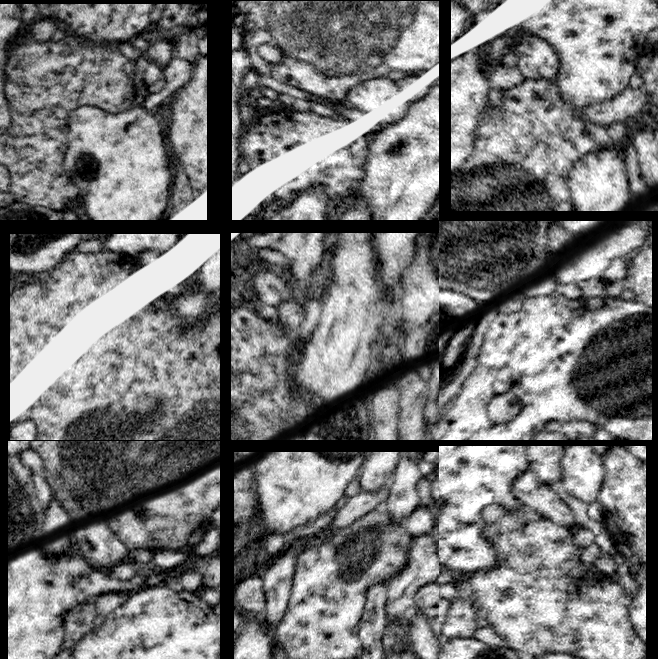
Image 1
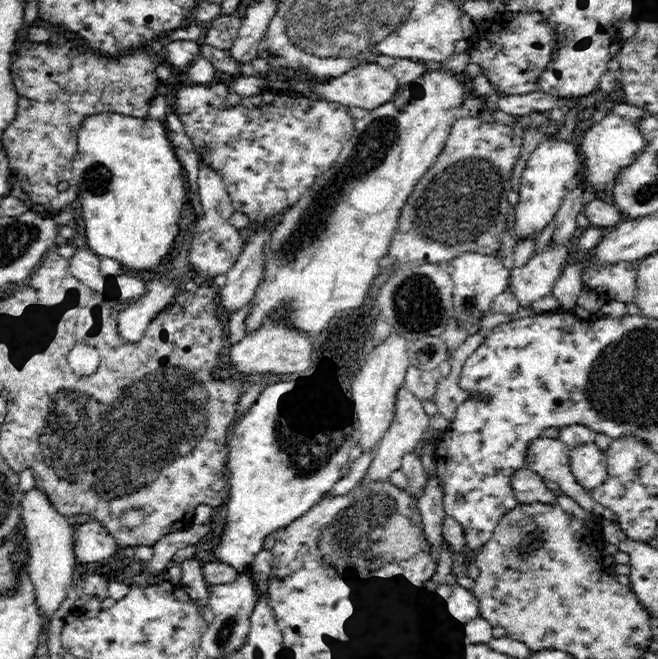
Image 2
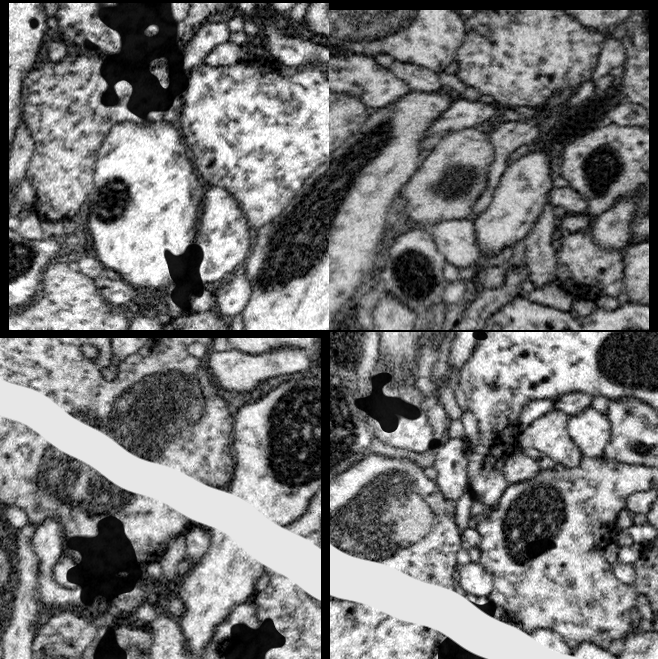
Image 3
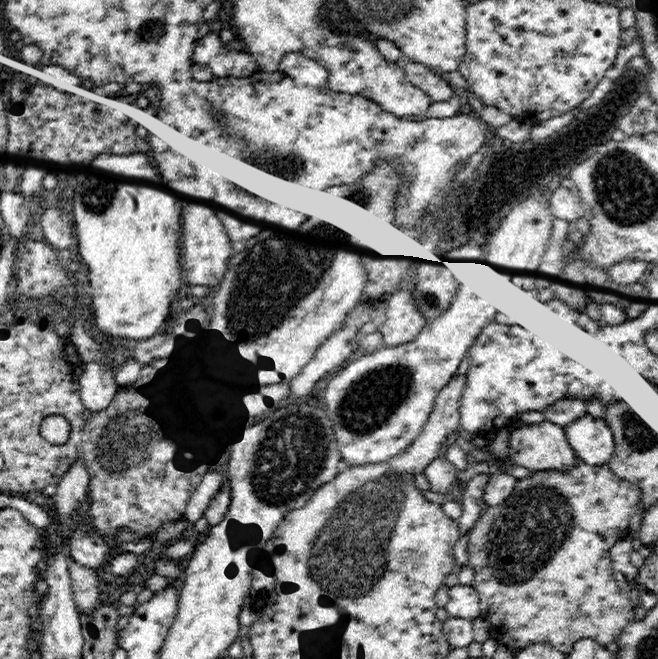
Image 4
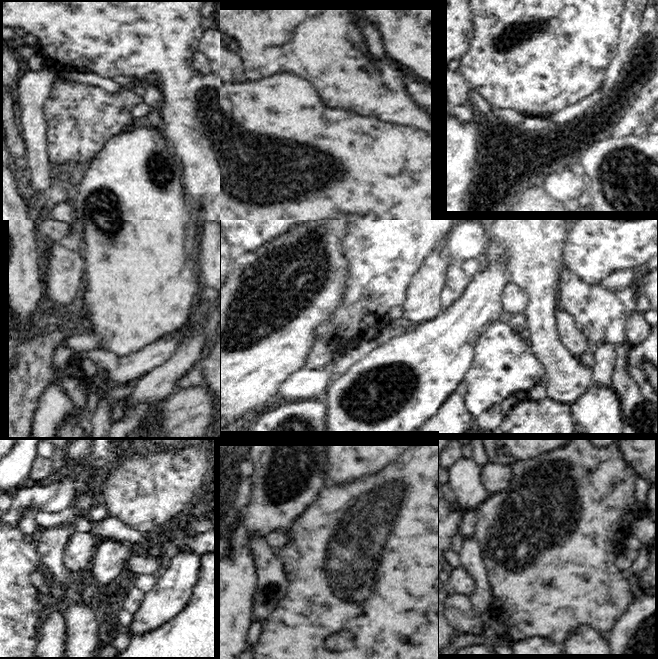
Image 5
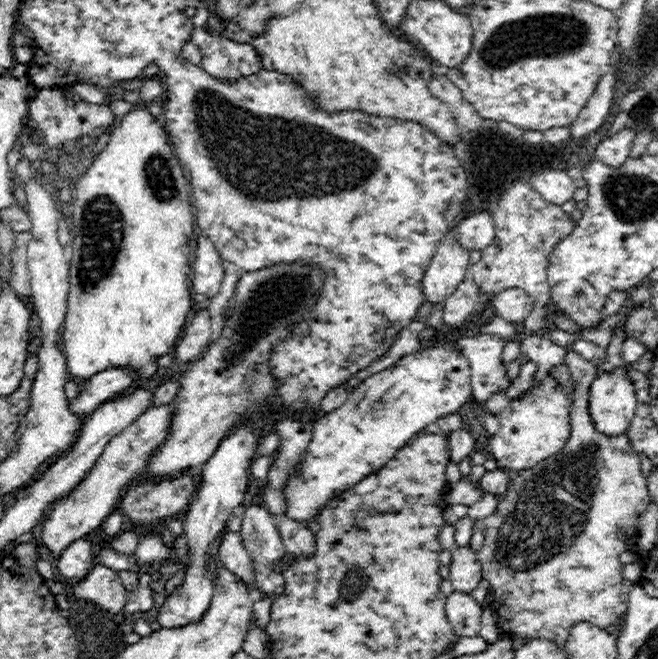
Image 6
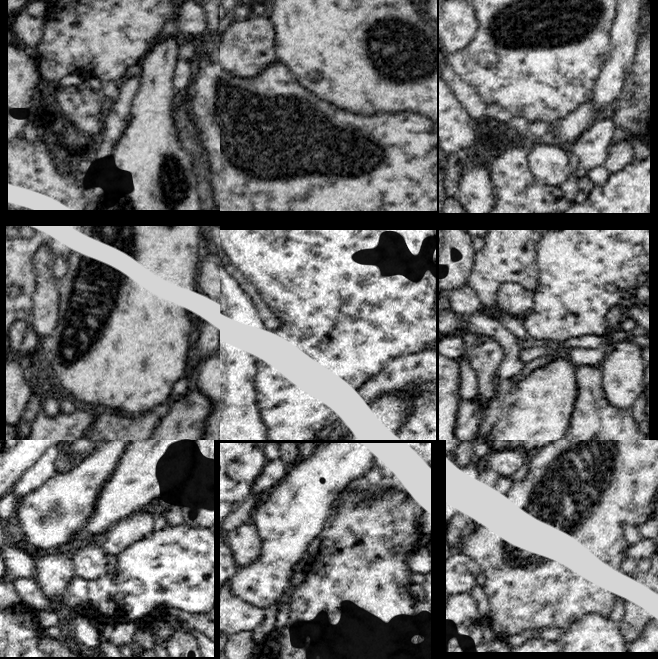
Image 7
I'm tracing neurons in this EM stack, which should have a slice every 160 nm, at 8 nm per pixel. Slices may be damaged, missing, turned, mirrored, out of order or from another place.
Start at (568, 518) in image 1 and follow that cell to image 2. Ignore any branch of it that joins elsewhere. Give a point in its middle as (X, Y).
(530, 488)

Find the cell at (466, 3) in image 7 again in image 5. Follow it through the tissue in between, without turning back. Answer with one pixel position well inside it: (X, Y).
(419, 36)

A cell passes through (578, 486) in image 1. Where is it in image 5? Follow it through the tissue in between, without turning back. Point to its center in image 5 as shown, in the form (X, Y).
(599, 413)

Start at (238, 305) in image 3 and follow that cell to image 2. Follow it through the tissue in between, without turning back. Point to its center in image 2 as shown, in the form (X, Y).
(244, 279)

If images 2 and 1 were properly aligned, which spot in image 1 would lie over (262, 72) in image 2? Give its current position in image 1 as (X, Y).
(266, 71)

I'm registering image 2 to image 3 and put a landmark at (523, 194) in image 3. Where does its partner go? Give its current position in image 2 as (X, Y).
(536, 209)

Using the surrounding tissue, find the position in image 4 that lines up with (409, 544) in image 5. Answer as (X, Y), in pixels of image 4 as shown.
(402, 548)

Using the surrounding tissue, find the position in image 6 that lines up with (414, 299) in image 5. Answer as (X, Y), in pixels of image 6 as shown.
(413, 308)

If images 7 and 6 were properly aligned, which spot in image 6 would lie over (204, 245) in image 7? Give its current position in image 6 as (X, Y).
(195, 244)

